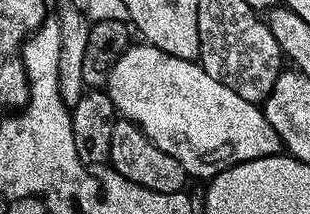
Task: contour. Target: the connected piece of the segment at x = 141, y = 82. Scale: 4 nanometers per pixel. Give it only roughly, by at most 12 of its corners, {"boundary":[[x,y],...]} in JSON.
{"boundary":[[147,43],[106,92],[203,183],[282,146],[263,108]]}

